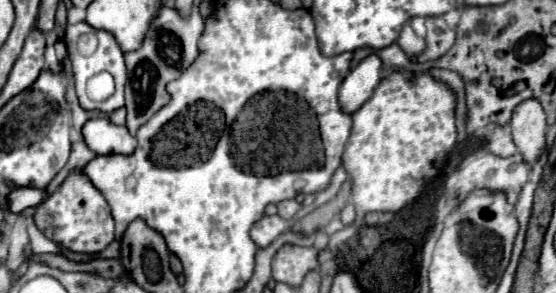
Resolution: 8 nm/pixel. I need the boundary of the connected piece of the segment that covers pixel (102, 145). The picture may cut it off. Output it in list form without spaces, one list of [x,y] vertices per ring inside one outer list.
[[[108,117],[88,119],[82,127],[82,135],[86,145],[96,155],[130,155],[138,145],[136,137],[130,135],[126,125],[114,125]]]

